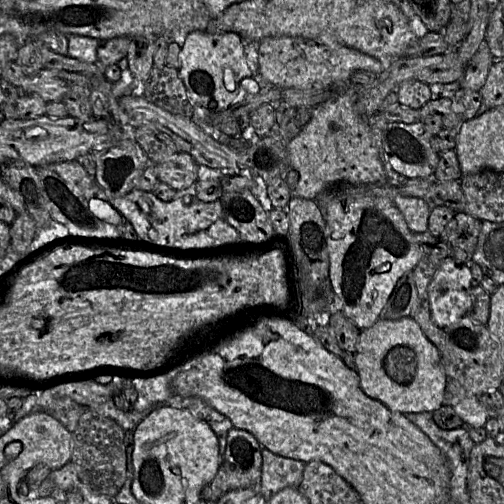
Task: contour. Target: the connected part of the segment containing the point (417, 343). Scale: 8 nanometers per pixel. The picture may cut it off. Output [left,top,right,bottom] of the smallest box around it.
[356,315,448,414]

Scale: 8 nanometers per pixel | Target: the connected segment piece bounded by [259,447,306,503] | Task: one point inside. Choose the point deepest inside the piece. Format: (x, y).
(278, 472)

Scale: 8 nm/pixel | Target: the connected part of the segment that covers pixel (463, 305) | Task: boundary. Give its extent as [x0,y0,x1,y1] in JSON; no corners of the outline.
[428,257,472,328]

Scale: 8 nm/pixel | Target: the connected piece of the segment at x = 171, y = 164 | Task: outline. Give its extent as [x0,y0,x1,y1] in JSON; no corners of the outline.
[154,152,199,191]

